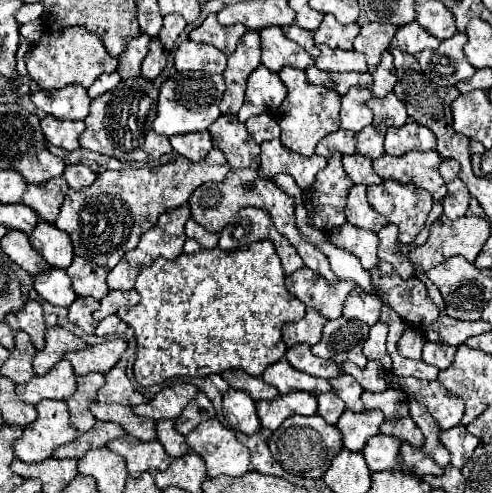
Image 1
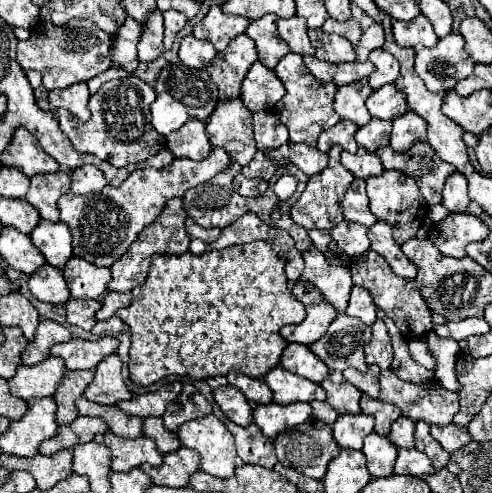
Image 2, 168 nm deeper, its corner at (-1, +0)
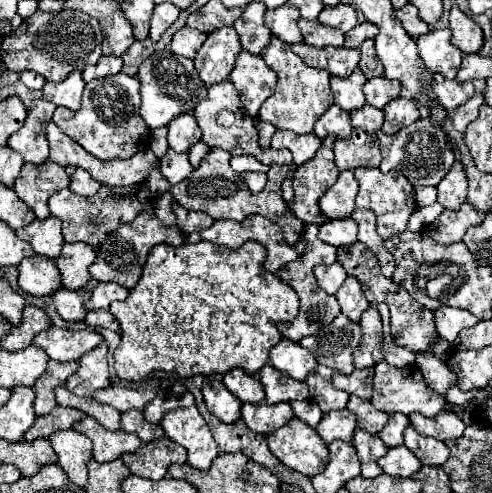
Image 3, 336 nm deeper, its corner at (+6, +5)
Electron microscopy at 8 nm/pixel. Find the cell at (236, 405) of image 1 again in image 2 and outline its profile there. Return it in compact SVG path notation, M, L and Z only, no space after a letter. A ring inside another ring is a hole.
M232 385L214 389L214 401L222 409L222 413L236 425L244 427L252 423L252 407L248 405L248 401L244 401L244 395Z

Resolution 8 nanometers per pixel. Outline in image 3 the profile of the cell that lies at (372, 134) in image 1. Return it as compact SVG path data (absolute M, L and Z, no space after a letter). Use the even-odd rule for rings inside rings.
M365 104L361 110L351 112L351 124L353 124L353 128L361 128L365 132L377 134L383 126L383 110Z

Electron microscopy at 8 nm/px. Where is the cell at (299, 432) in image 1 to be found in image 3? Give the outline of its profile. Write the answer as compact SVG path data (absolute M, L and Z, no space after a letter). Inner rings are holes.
M293 418L285 428L267 436L269 450L285 466L305 476L315 476L329 460L327 444L319 438L315 428Z

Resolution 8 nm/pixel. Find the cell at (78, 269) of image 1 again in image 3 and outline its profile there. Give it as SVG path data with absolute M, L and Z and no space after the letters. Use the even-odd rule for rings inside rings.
M75 242L75 244L65 244L61 250L61 256L55 260L59 272L61 272L61 282L69 290L79 290L83 288L91 274L89 266L95 260L95 252L89 244Z

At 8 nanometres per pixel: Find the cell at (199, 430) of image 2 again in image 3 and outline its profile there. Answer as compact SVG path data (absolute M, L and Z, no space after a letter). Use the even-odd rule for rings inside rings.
M197 406L169 412L165 420L161 420L161 428L169 440L187 448L187 462L193 468L207 470L219 454L217 442L213 440L213 434L209 432L209 426L199 414Z

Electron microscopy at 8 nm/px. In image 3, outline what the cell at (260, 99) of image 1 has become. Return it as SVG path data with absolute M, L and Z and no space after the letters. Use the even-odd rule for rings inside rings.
M245 50L237 56L235 68L229 78L239 92L243 108L253 118L257 116L263 100L275 90L275 84L277 84L277 76L265 64L265 60L261 56L249 54Z

